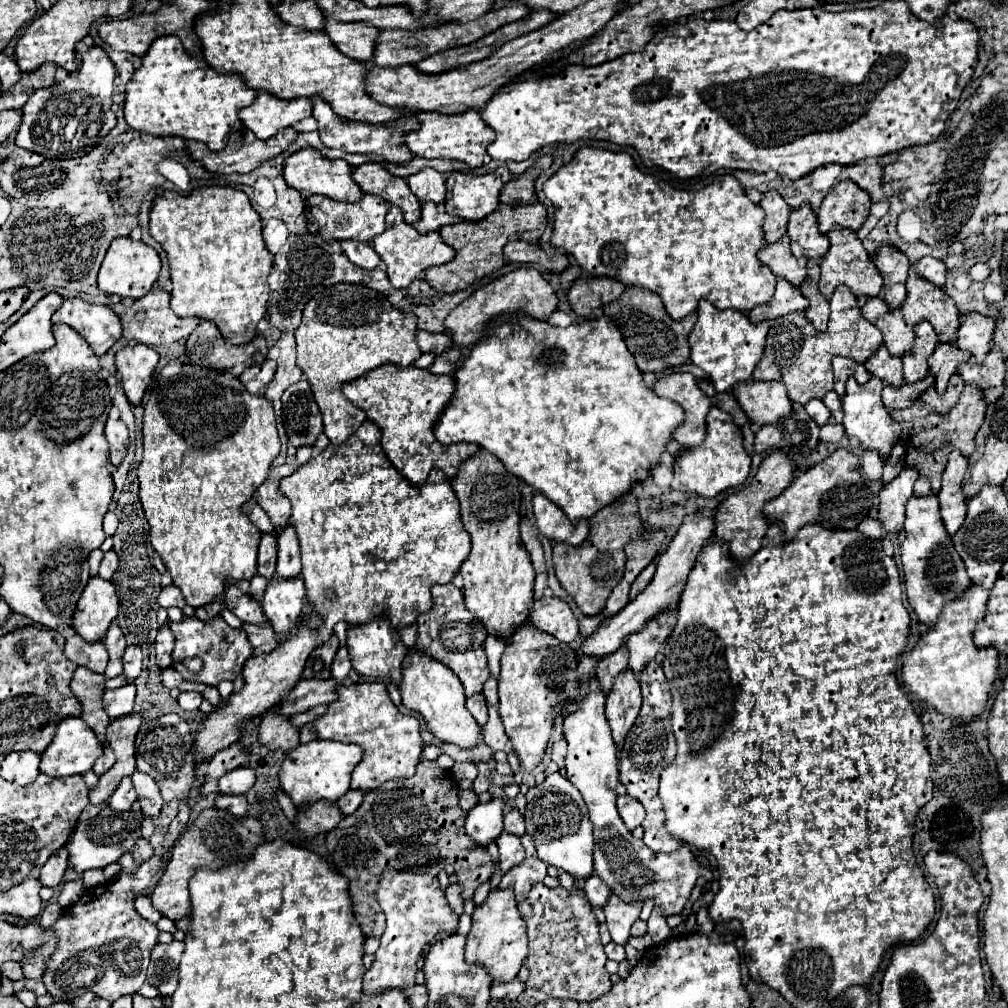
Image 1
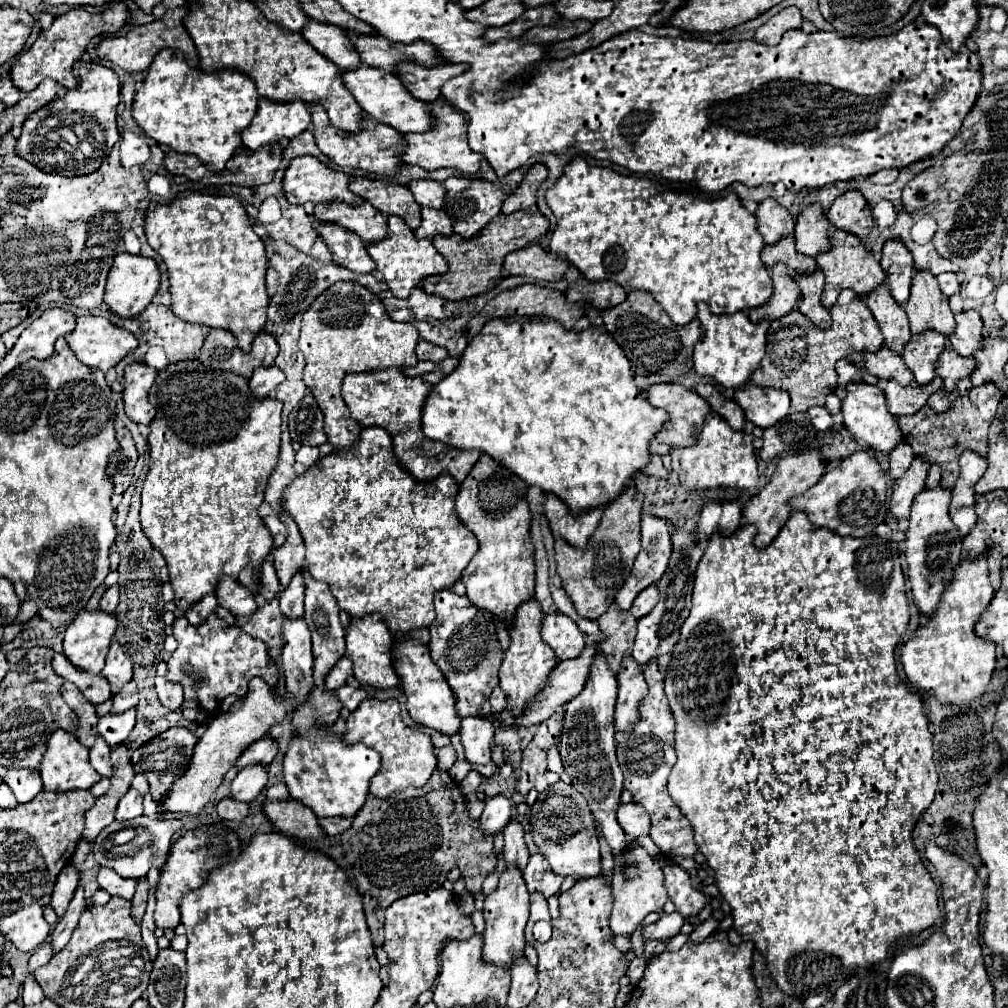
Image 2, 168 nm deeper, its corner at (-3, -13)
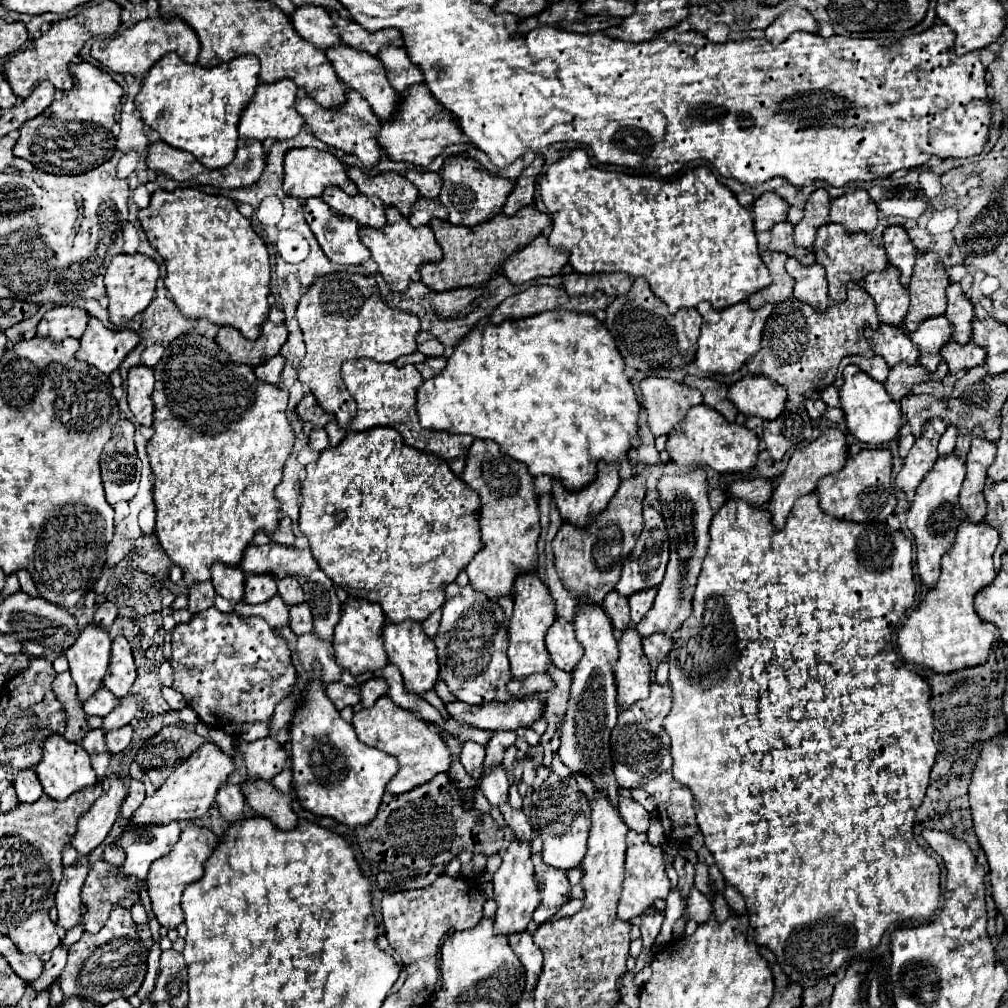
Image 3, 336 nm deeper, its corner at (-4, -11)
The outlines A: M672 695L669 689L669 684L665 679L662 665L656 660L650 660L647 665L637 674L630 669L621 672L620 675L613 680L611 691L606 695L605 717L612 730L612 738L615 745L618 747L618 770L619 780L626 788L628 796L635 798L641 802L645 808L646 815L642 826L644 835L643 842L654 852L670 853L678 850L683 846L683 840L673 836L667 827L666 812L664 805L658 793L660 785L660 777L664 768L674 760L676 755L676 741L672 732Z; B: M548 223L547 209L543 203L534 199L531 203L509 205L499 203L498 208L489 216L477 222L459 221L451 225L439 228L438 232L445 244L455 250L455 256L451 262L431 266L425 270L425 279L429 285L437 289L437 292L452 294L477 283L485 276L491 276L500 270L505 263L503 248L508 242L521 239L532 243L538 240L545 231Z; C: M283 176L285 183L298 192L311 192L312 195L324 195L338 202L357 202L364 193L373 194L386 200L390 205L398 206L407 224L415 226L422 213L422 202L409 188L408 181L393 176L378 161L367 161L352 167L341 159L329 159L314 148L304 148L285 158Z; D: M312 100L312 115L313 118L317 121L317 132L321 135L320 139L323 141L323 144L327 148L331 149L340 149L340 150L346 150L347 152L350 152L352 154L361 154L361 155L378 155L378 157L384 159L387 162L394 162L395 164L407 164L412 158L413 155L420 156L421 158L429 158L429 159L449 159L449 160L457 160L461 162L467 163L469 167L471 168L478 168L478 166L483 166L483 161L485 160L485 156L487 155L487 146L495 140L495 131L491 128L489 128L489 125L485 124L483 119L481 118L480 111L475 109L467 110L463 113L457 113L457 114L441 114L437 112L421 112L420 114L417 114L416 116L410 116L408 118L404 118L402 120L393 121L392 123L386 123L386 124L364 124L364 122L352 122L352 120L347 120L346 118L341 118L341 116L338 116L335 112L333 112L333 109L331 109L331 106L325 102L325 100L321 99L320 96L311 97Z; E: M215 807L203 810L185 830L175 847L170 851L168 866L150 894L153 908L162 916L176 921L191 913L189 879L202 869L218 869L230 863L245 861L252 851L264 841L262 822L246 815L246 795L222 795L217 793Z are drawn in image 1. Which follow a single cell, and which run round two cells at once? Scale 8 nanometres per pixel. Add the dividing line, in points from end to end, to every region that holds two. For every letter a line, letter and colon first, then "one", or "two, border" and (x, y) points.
A: two, border (637, 674), (641, 691), (641, 705), (634, 722), (624, 737), (622, 748), (619, 751)
B: one
C: two, border (354, 167), (351, 170), (352, 179), (364, 192)
D: two, border (415, 116), (417, 127), (404, 139), (408, 149), (413, 154)
E: two, border (215, 807), (228, 810), (234, 815), (245, 815)

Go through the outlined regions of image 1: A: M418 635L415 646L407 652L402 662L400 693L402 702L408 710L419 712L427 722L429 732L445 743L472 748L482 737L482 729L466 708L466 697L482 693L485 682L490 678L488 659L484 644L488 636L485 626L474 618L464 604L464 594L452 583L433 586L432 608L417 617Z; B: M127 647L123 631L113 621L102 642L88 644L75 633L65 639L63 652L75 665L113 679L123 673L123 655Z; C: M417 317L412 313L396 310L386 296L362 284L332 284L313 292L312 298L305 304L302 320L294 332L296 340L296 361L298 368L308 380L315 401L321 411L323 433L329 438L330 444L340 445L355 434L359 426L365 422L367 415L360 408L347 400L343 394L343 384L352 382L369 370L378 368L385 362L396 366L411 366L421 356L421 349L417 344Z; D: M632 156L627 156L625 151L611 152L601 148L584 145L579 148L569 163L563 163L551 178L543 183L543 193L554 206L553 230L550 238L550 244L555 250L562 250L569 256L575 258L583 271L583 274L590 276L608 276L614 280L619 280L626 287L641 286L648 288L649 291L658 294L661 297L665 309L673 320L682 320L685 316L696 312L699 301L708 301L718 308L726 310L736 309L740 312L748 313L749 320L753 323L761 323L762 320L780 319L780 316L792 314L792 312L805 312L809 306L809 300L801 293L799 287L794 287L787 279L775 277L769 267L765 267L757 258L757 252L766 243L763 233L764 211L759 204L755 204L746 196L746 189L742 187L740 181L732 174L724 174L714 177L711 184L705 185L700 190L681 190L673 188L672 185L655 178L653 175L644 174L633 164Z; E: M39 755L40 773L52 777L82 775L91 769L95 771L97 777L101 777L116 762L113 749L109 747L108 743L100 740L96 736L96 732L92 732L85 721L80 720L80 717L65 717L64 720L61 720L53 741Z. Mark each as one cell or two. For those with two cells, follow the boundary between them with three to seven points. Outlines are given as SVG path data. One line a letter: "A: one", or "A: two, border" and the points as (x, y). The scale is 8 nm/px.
A: two, border (414, 647), (420, 651), (425, 651), (434, 659), (447, 666), (458, 678), (466, 696)
B: two, border (102, 642), (107, 653), (104, 673)
C: one
D: two, border (778, 277), (772, 295), (764, 303), (756, 305), (747, 312)
E: two, border (104, 742), (103, 750), (93, 763), (92, 768)

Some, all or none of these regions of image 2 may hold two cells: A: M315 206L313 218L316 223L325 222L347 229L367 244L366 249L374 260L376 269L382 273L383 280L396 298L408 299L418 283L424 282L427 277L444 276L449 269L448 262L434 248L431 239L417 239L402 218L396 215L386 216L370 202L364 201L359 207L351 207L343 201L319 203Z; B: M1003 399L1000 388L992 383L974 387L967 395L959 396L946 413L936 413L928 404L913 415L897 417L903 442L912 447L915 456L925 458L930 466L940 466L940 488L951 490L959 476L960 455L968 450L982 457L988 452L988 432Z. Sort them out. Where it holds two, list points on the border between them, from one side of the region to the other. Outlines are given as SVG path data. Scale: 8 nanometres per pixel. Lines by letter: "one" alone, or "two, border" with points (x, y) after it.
A: two, border (387, 216), (385, 236), (373, 243), (367, 244)
B: one

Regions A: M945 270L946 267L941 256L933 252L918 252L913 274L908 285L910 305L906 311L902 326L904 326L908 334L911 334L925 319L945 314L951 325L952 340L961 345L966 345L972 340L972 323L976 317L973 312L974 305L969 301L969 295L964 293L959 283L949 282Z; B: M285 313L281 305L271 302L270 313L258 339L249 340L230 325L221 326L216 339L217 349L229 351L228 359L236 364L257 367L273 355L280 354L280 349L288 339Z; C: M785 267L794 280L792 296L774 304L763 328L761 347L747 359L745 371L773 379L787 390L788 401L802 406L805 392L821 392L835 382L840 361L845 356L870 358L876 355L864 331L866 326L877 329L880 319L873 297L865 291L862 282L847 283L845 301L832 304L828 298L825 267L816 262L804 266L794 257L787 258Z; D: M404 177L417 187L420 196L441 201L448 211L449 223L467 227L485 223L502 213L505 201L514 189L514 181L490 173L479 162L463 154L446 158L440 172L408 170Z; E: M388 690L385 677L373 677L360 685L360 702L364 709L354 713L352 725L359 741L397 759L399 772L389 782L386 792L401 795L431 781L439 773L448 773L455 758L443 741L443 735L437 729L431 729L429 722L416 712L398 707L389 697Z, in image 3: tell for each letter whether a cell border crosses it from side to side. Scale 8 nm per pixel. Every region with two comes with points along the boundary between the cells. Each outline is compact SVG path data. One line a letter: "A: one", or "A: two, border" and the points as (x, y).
A: two, border (949, 282), (945, 289), (946, 302), (944, 313)
B: one
C: two, border (792, 296), (808, 302), (819, 311), (823, 310), (829, 302)
D: two, border (440, 172), (442, 186), (438, 192), (438, 197)
E: two, border (387, 694), (383, 694), (369, 708), (364, 708)

